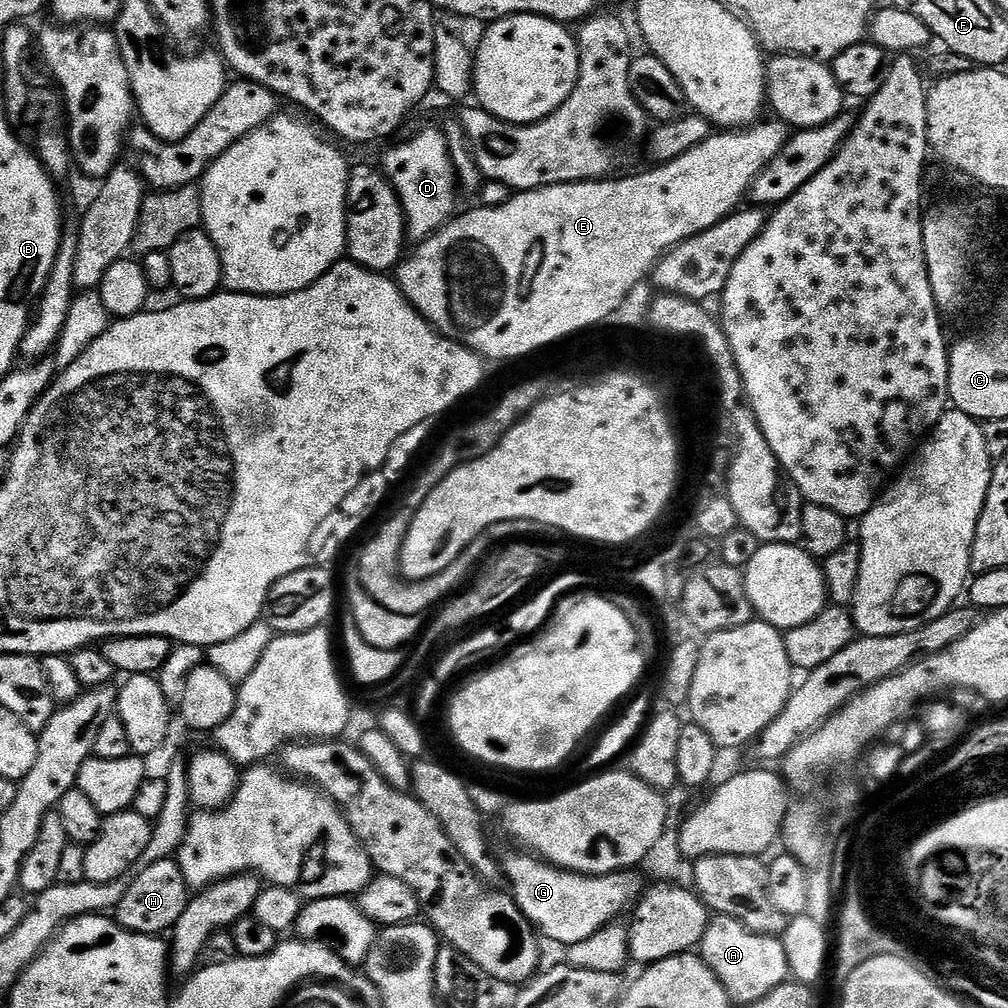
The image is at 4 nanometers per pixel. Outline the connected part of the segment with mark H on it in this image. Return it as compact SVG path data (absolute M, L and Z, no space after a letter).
M169 858L148 864L132 882L127 885L124 897L114 909L114 919L126 930L160 936L164 932L171 933L176 927L178 918L186 910L190 899L190 889L186 878L182 874L179 863Z

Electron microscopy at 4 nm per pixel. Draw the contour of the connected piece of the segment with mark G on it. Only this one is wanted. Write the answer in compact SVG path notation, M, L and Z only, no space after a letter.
M516 850L508 861L504 860L502 872L512 882L510 895L524 917L545 941L553 940L561 946L594 938L598 930L619 917L616 916L619 912L626 911L628 904L629 908L635 905L646 888L646 883L644 884L636 870L614 872L606 876L589 876L556 867L540 856L524 850Z

